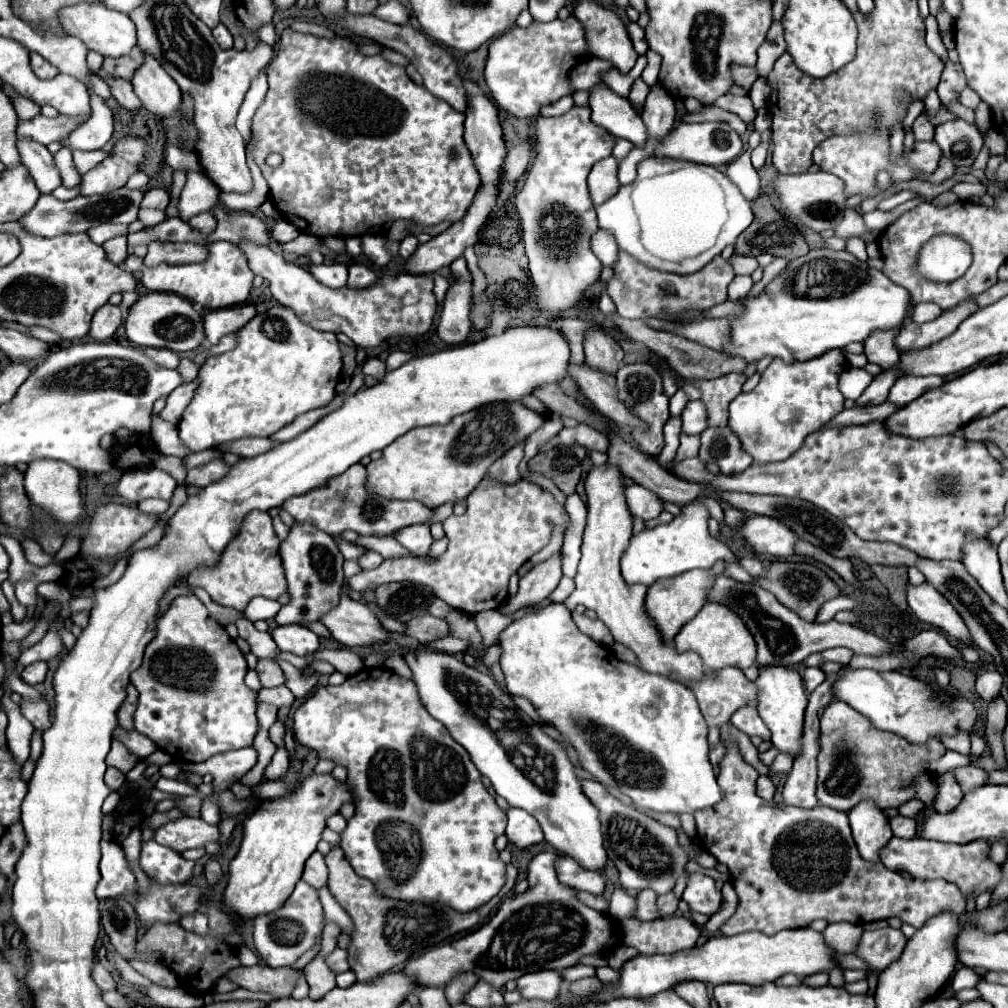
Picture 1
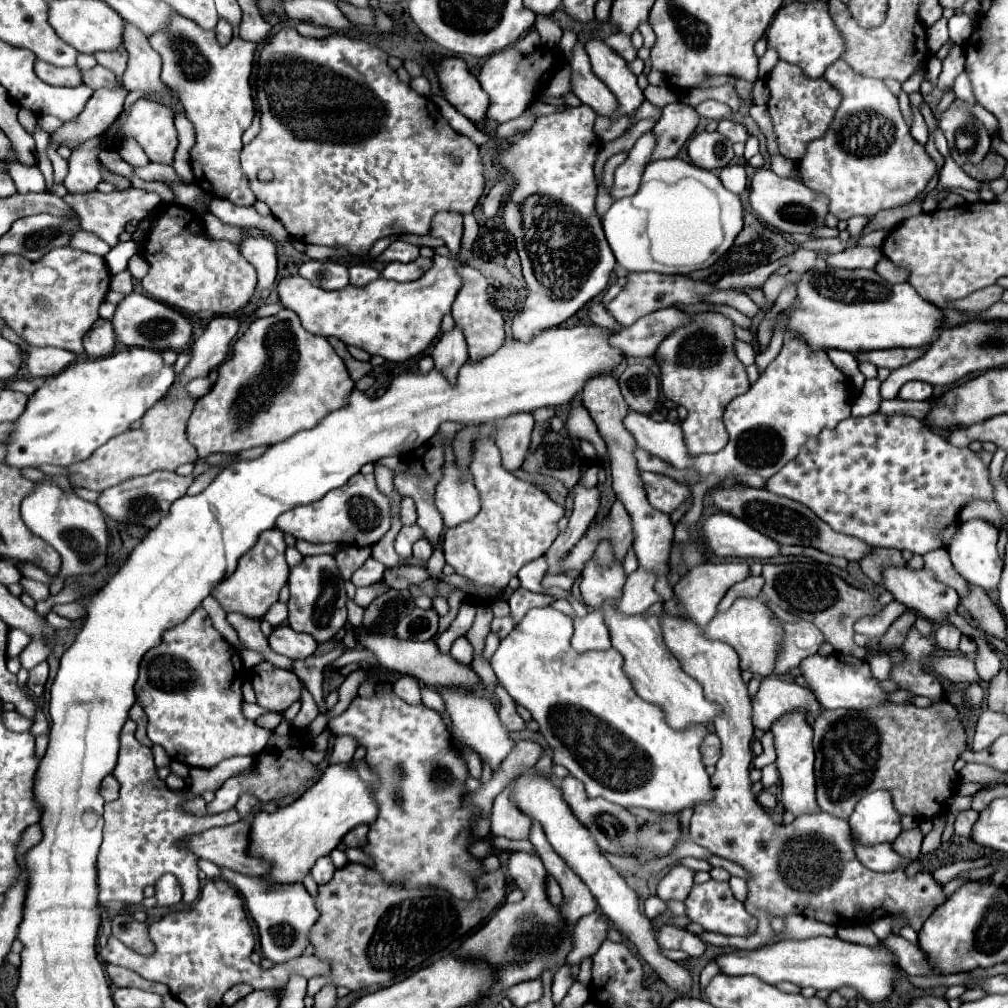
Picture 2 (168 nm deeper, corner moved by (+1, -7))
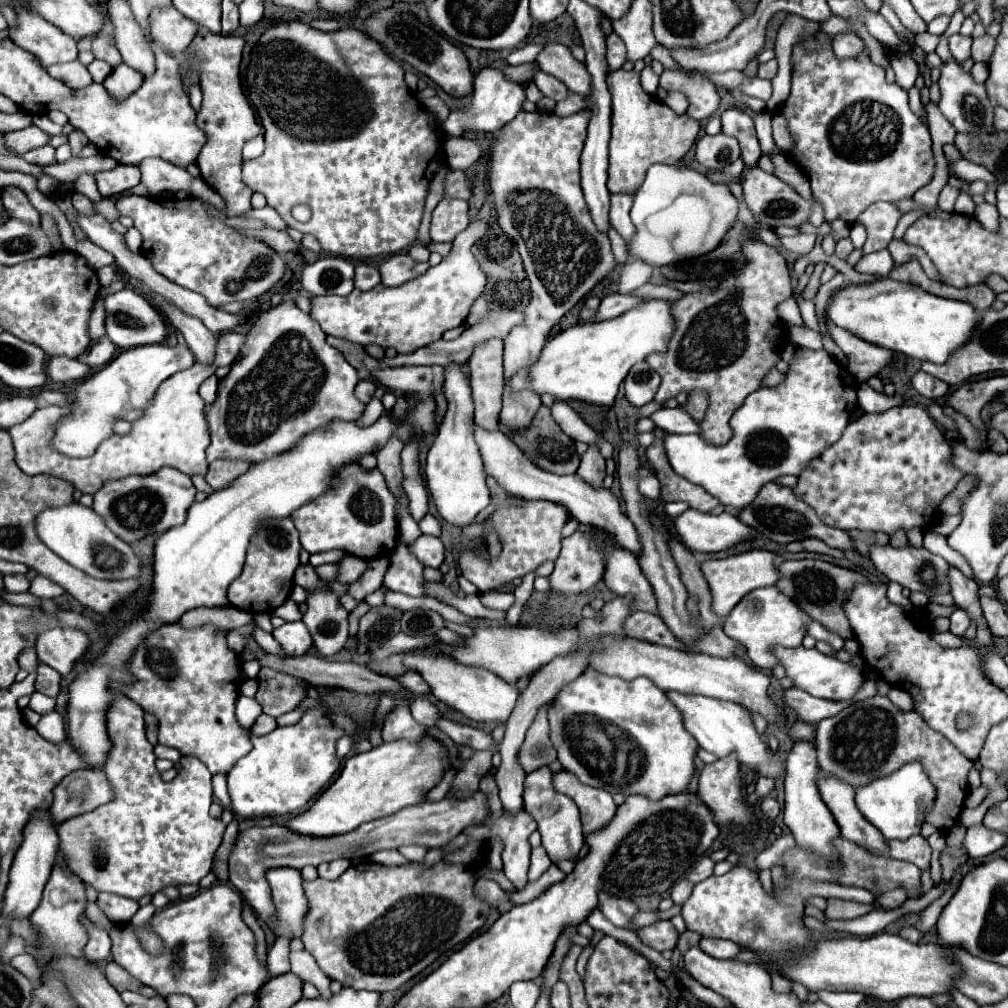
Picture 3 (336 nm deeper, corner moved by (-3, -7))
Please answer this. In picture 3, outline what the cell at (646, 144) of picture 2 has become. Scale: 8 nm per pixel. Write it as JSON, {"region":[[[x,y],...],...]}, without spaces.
{"region":[[[615,193],[615,195],[611,195],[609,219],[611,219],[611,225],[621,233],[623,239],[629,239],[629,235],[633,235],[633,223],[629,219],[631,203],[633,203],[631,193]]]}

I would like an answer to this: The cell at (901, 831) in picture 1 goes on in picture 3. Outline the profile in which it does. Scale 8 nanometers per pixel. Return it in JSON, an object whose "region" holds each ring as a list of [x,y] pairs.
{"region":[[[913,835],[913,837],[905,839],[905,841],[889,841],[889,855],[893,859],[909,861],[909,863],[921,867],[921,871],[923,871],[923,869],[929,867],[931,847],[929,847],[925,837]]]}

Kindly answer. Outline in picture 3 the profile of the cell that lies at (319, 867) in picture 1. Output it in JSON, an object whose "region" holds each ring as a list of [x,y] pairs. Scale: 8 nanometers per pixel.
{"region":[[[337,859],[337,861],[331,861],[331,863],[321,863],[321,865],[317,867],[317,871],[319,871],[319,877],[321,877],[321,879],[333,881],[333,879],[337,879],[343,871],[347,871],[349,865],[351,865],[349,859]]]}

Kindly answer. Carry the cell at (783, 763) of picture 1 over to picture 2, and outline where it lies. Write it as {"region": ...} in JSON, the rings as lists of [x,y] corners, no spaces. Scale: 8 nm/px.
{"region":[[[771,763],[771,765],[767,765],[767,767],[763,767],[763,777],[761,777],[761,783],[763,783],[763,787],[765,789],[769,789],[771,785],[775,785],[777,781],[779,781],[779,773],[777,773],[777,767]]]}

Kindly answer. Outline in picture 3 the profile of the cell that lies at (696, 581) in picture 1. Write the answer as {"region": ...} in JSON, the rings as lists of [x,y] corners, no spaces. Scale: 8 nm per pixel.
{"region":[[[747,551],[741,555],[733,555],[733,557],[725,557],[725,559],[711,559],[705,561],[701,565],[703,577],[709,585],[711,591],[711,611],[719,617],[727,617],[729,611],[753,589],[757,587],[769,587],[773,583],[777,583],[777,567],[773,567],[773,559],[775,555],[769,551]]]}

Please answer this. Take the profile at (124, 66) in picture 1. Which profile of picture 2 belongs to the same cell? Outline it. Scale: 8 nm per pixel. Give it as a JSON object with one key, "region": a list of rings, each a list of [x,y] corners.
{"region":[[[123,45],[117,51],[109,51],[109,53],[101,51],[101,53],[95,53],[95,59],[97,59],[99,65],[111,69],[117,77],[121,77],[125,73],[125,67],[127,67],[127,51],[125,51]]]}

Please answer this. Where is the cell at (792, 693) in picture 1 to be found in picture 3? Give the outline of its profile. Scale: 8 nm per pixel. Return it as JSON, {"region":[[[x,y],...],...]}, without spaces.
{"region":[[[795,743],[785,761],[785,807],[783,807],[785,825],[795,835],[797,845],[817,851],[827,861],[835,861],[831,839],[839,835],[839,827],[819,795],[817,775],[819,775],[819,765],[813,743]]]}

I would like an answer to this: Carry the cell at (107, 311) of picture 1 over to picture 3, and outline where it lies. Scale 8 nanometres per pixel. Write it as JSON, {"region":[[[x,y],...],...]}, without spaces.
{"region":[[[103,335],[101,339],[93,341],[93,343],[85,349],[85,353],[79,355],[77,359],[81,359],[81,363],[85,363],[85,365],[97,369],[97,367],[103,367],[105,363],[109,363],[109,361],[113,359],[113,353],[115,353],[113,341],[111,341],[107,335]]]}

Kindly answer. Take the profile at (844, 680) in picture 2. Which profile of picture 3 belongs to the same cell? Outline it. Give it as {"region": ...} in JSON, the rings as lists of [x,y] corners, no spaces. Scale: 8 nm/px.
{"region":[[[775,649],[775,655],[779,657],[781,665],[787,669],[787,677],[793,679],[793,685],[801,687],[803,691],[831,701],[849,701],[857,695],[861,685],[865,683],[865,673],[853,663],[843,663],[833,655],[823,655],[817,649]]]}

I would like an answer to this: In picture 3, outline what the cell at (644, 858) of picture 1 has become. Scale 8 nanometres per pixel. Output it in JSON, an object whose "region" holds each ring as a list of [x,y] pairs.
{"region":[[[569,771],[555,773],[553,785],[559,793],[565,793],[567,797],[571,797],[577,803],[577,807],[581,811],[581,823],[583,823],[585,837],[607,827],[611,823],[613,815],[617,813],[617,805],[615,805],[609,791],[583,785]]]}

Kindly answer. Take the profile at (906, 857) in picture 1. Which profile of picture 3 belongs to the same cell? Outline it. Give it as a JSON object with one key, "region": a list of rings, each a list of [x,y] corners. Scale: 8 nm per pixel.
{"region":[[[817,779],[819,793],[837,819],[837,825],[841,829],[841,835],[861,847],[865,847],[871,855],[885,855],[887,843],[883,835],[869,823],[855,807],[855,791],[851,787],[845,787],[839,779]]]}

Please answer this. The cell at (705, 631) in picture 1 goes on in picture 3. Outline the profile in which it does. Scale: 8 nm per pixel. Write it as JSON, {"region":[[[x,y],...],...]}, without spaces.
{"region":[[[761,587],[753,589],[745,595],[725,619],[725,633],[727,637],[743,643],[747,647],[747,655],[757,669],[769,671],[779,665],[779,659],[773,655],[775,647],[799,647],[811,619],[803,615],[803,611],[785,595],[781,595],[775,587]]]}

